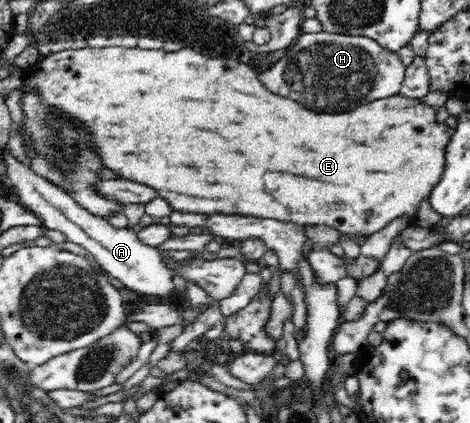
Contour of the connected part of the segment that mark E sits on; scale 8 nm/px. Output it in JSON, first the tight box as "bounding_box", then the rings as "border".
{"bounding_box":[23,46,453,236],"border":[[[91,46],[67,49],[55,54],[42,56],[40,61],[27,70],[27,84],[23,92],[33,92],[39,103],[51,110],[59,118],[67,118],[67,122],[75,124],[77,130],[83,130],[89,138],[89,148],[99,156],[105,168],[113,170],[118,178],[135,180],[153,188],[155,196],[163,198],[174,211],[183,214],[209,215],[241,215],[257,218],[275,219],[283,222],[294,222],[303,225],[324,225],[334,228],[340,233],[351,236],[365,236],[385,228],[391,220],[401,214],[413,215],[413,210],[423,199],[427,199],[435,182],[439,182],[445,164],[445,146],[451,139],[453,129],[435,120],[435,110],[423,105],[419,99],[410,99],[399,94],[386,99],[372,100],[359,105],[349,112],[341,114],[315,114],[307,110],[303,104],[295,100],[287,100],[271,94],[259,80],[253,68],[227,58],[211,58],[195,52],[188,47],[177,52],[165,52],[162,49],[143,49],[139,47],[125,48]]]}

